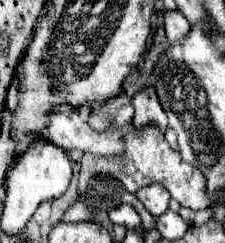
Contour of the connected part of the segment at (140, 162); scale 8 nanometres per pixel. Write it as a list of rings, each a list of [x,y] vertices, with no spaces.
[[[129,125],[123,129],[123,133],[125,133],[125,145],[127,145],[127,153],[123,157],[115,159],[115,157],[95,157],[91,153],[83,155],[79,189],[77,189],[79,197],[85,195],[91,177],[95,177],[97,173],[105,173],[105,175],[111,175],[117,181],[121,181],[127,187],[127,191],[131,191],[131,193],[137,193],[141,187],[161,183],[181,207],[189,207],[195,211],[209,207],[205,175],[201,175],[201,171],[197,171],[197,167],[185,163],[181,159],[181,155],[169,147],[169,143],[165,141],[165,137],[161,135],[161,131],[157,127],[145,127],[143,131],[137,131],[133,125]]]

